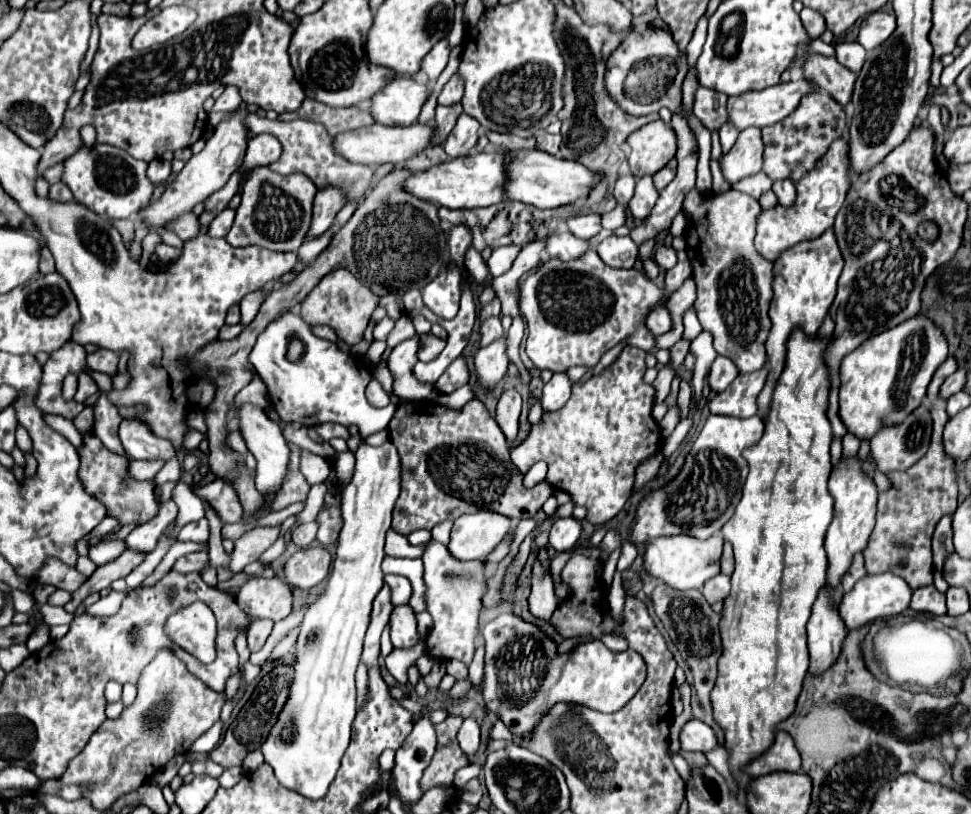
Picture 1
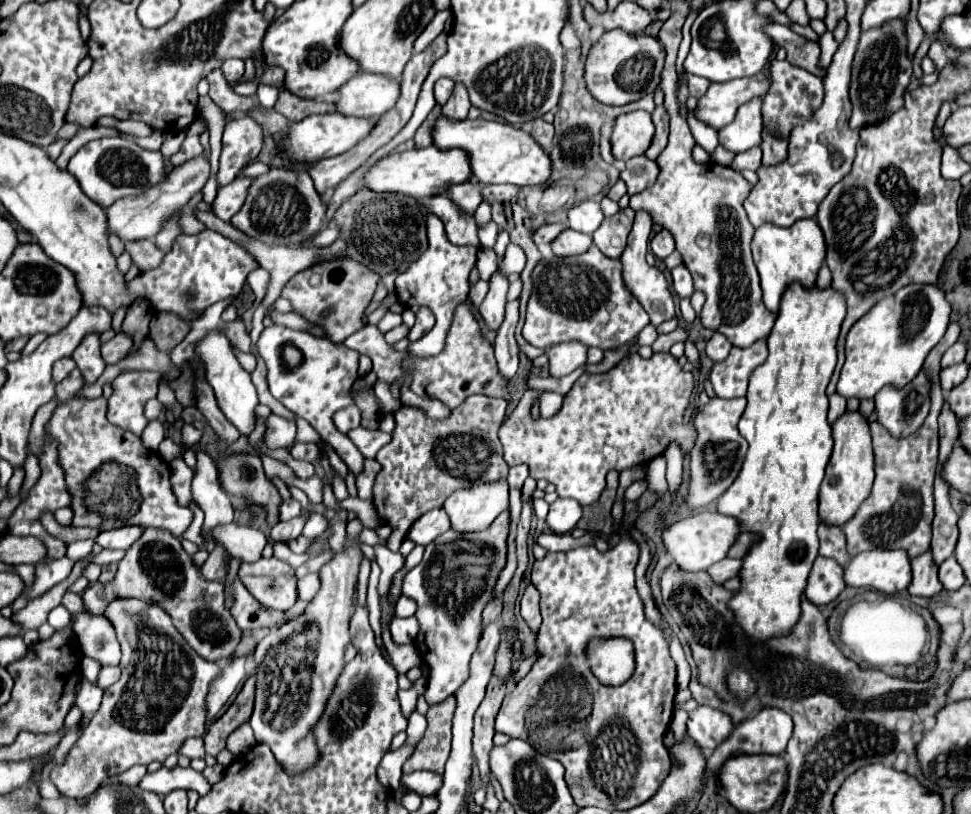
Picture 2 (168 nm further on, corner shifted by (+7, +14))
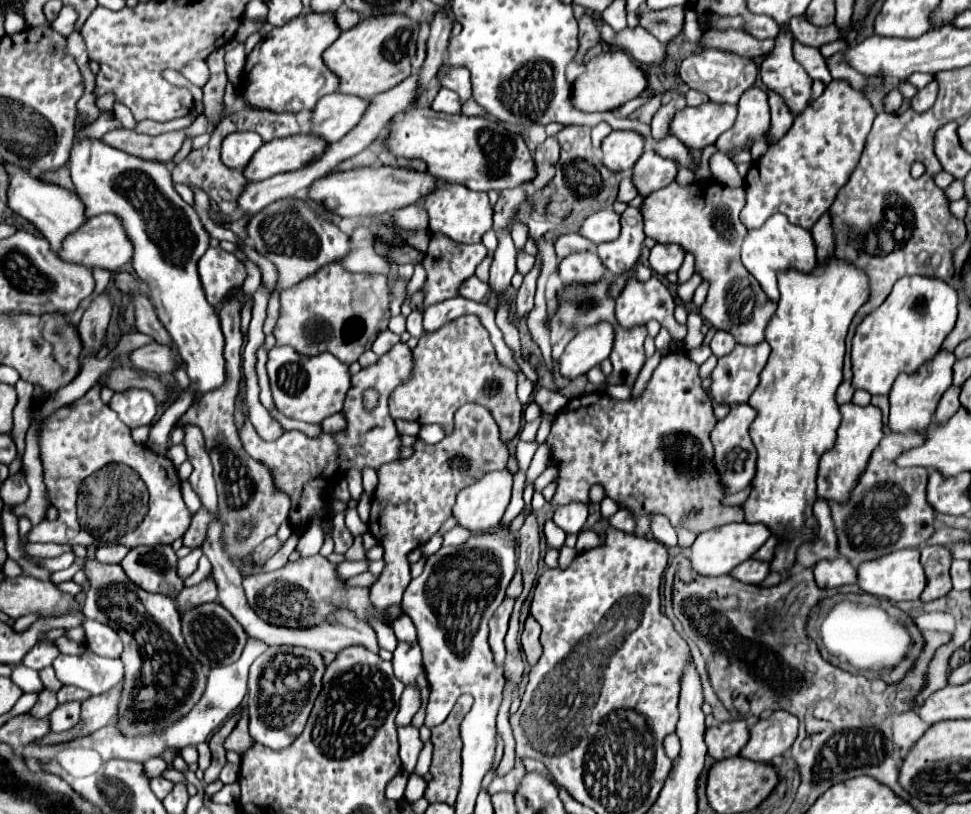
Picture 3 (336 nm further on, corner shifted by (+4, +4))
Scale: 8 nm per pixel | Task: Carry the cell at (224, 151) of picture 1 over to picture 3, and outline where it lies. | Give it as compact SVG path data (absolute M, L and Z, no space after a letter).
M100 214L94 218L88 218L88 222L70 234L64 240L64 246L60 250L60 258L64 262L74 262L74 264L84 264L88 268L106 268L106 270L120 270L132 260L132 242L128 242L128 234L124 234L124 226L120 218L114 214Z

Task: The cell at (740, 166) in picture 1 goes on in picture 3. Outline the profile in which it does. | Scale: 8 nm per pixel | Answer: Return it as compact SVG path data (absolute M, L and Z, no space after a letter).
M752 86L740 96L738 118L734 126L716 140L716 148L728 154L736 148L752 146L758 140L766 138L768 128L770 128L768 96L758 86Z

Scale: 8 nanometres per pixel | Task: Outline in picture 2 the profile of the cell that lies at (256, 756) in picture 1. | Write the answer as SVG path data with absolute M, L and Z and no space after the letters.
M249 722L241 724L235 732L229 734L227 738L227 750L233 752L235 756L241 756L245 752L249 752L249 748L255 746L255 736L253 736L253 730L249 726Z

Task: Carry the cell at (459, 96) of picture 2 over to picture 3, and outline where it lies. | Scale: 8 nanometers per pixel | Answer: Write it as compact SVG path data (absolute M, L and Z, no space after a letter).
M442 66L442 70L446 72L446 76L442 78L442 86L454 90L460 96L460 102L464 104L466 100L470 100L472 96L472 86L470 86L470 72L466 68L448 68Z

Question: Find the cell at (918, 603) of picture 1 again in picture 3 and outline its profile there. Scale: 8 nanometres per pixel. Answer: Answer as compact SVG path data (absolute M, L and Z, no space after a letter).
M924 546L920 562L924 566L926 580L928 580L920 600L930 602L930 600L946 596L952 590L952 582L948 574L948 568L952 562L950 552L944 546Z

